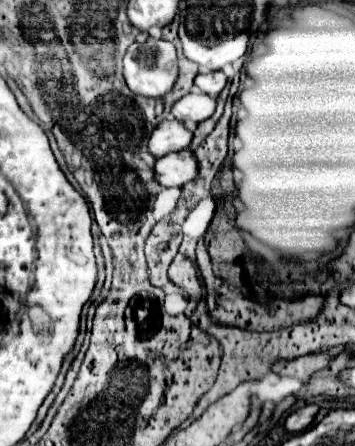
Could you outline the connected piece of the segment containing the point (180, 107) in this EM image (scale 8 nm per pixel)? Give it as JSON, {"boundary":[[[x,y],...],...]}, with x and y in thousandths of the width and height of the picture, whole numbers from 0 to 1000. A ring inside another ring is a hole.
{"boundary":[[[541,204],[518,213],[485,240],[485,258],[518,276],[563,276],[597,262],[608,249],[608,217],[592,217],[569,204]]]}

